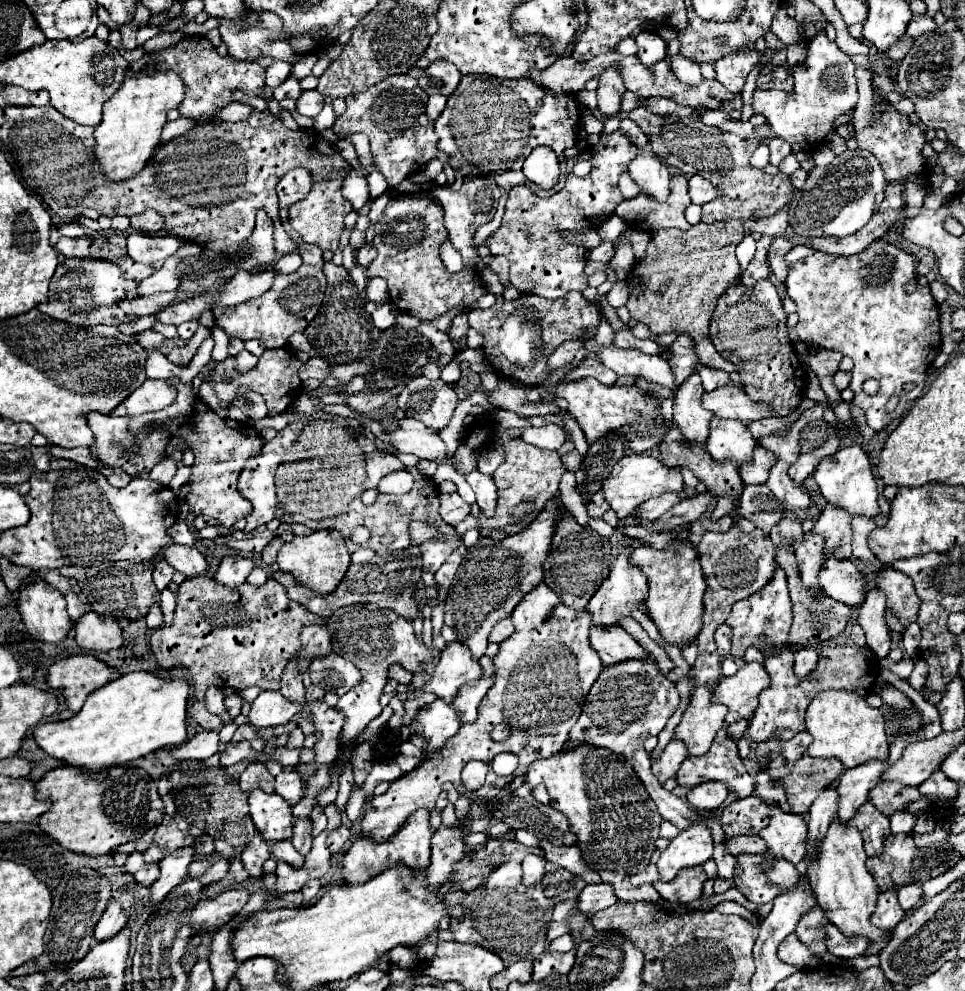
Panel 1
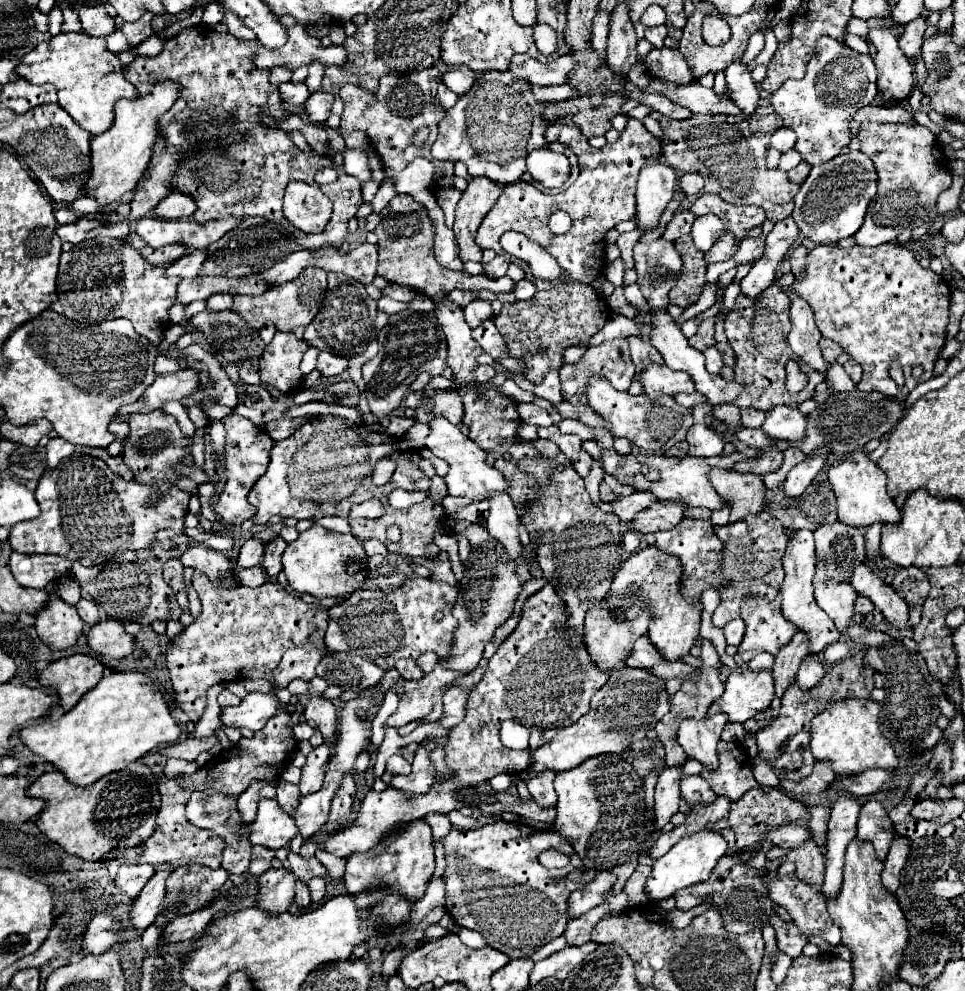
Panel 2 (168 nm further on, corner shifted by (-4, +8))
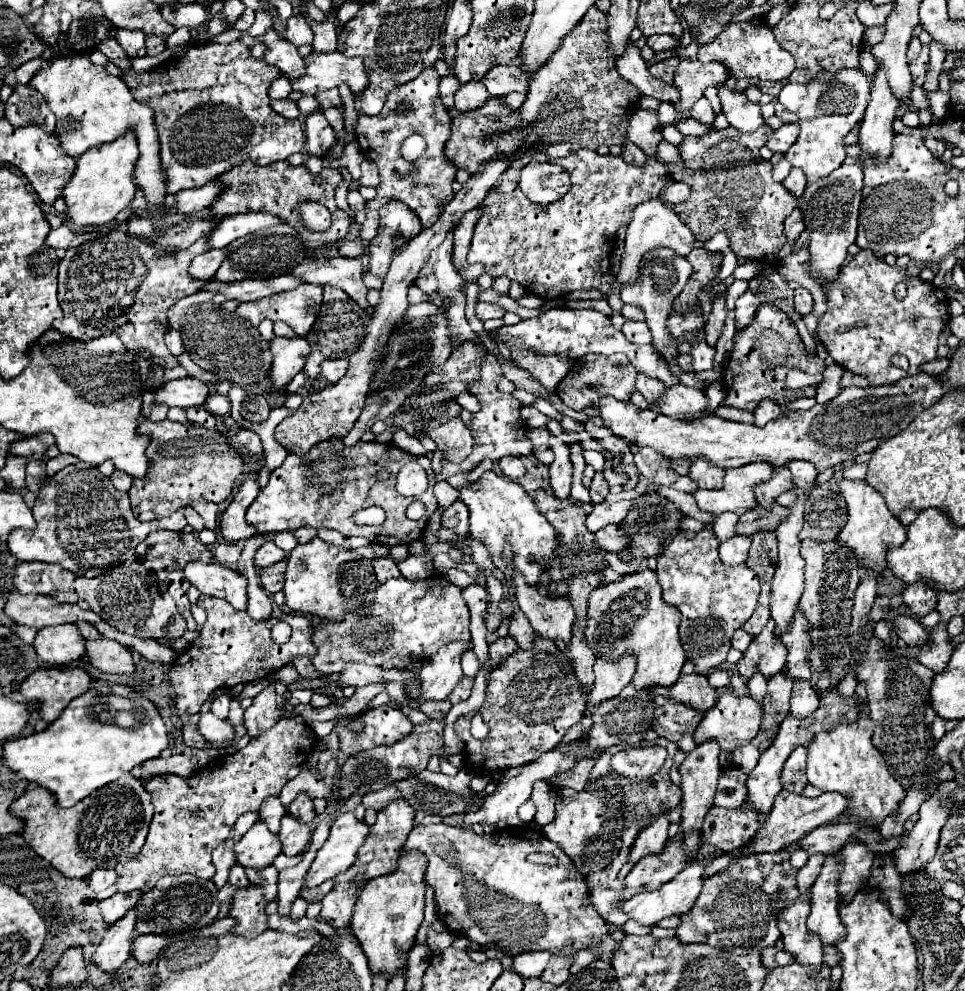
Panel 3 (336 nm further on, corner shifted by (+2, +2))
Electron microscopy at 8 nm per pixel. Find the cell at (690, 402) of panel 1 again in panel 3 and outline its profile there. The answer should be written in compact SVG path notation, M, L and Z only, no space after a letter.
M693 458L689 476L697 486L703 486L703 488L715 488L715 486L723 484L721 482L723 480L723 468L715 466L707 458Z

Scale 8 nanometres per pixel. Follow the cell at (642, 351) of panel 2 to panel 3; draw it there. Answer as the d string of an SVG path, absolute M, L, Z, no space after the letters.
M637 374L637 384L635 384L635 388L645 396L645 400L649 402L649 408L655 408L653 402L655 402L657 396L663 392L665 384L659 382L657 378L649 378L649 376L645 376L645 374Z

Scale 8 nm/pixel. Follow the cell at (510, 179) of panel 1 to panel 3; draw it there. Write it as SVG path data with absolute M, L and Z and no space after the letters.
M541 162L525 166L525 172L519 174L519 186L531 202L551 204L569 192L571 178L565 168Z

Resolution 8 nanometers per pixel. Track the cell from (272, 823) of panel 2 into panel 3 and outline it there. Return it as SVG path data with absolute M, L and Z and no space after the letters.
M255 822L249 832L235 844L235 856L241 866L265 868L273 864L275 856L281 852L281 840L273 834L265 822Z

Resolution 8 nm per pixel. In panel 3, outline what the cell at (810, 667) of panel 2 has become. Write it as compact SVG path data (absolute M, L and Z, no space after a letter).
M795 680L791 694L791 714L797 718L805 718L813 714L819 706L819 696L807 680Z

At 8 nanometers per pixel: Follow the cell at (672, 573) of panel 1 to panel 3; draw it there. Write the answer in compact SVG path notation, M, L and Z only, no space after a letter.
M643 568L591 592L585 642L591 646L595 656L603 656L607 660L615 660L625 652L635 652L637 670L633 682L639 690L647 690L651 686L671 686L679 678L687 660L679 640L679 622L679 610L665 604L661 598L661 586L655 570Z

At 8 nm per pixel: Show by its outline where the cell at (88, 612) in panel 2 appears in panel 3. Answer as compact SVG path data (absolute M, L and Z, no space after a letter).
M77 622L77 628L79 628L79 632L81 632L81 636L85 638L85 640L95 640L95 638L101 638L101 634L97 632L97 628L93 626L93 624L89 624L89 622Z

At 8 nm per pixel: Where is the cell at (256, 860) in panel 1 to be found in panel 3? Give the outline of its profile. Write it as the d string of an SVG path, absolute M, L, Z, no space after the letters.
M267 866L263 870L245 868L245 872L251 882L259 882L263 886L263 892L267 894L267 902L277 896L277 870L273 866Z

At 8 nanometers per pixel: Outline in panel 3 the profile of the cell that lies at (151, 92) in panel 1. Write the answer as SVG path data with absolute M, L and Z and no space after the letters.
M129 132L109 144L101 144L99 148L95 146L77 158L75 174L63 190L67 216L73 220L73 224L77 226L109 224L123 208L129 206L137 190L133 182L137 156L139 156L137 138L135 138L135 132Z

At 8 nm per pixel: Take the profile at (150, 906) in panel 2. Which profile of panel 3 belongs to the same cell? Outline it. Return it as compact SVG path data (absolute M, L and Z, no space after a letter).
M133 906L129 914L125 914L123 918L119 918L119 922L107 928L101 944L97 946L97 952L93 954L93 962L101 970L115 972L131 956L131 944L137 938L137 932L135 932L137 910L139 906Z

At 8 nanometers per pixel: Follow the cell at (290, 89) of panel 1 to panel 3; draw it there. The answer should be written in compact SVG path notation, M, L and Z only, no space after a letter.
M285 98L285 100L271 100L271 108L275 112L279 112L281 116L285 118L297 118L299 116L299 108L297 108L297 102Z

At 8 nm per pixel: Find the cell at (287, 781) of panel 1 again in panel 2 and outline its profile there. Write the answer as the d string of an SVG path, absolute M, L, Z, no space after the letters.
M279 780L279 784L277 784L277 796L275 798L281 804L281 810L291 814L297 808L297 804L299 804L299 788L295 784Z

